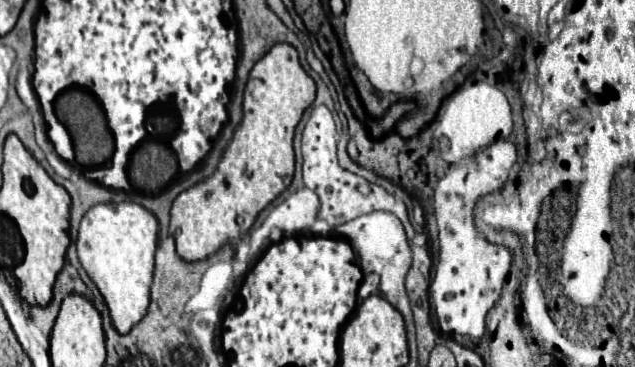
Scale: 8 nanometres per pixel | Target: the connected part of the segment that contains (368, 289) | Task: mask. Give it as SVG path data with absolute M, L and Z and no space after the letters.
M373 273L371 275L365 275L365 279L363 279L361 287L359 287L359 301L367 299L369 295L373 295L377 291L379 291L379 277L373 275Z

